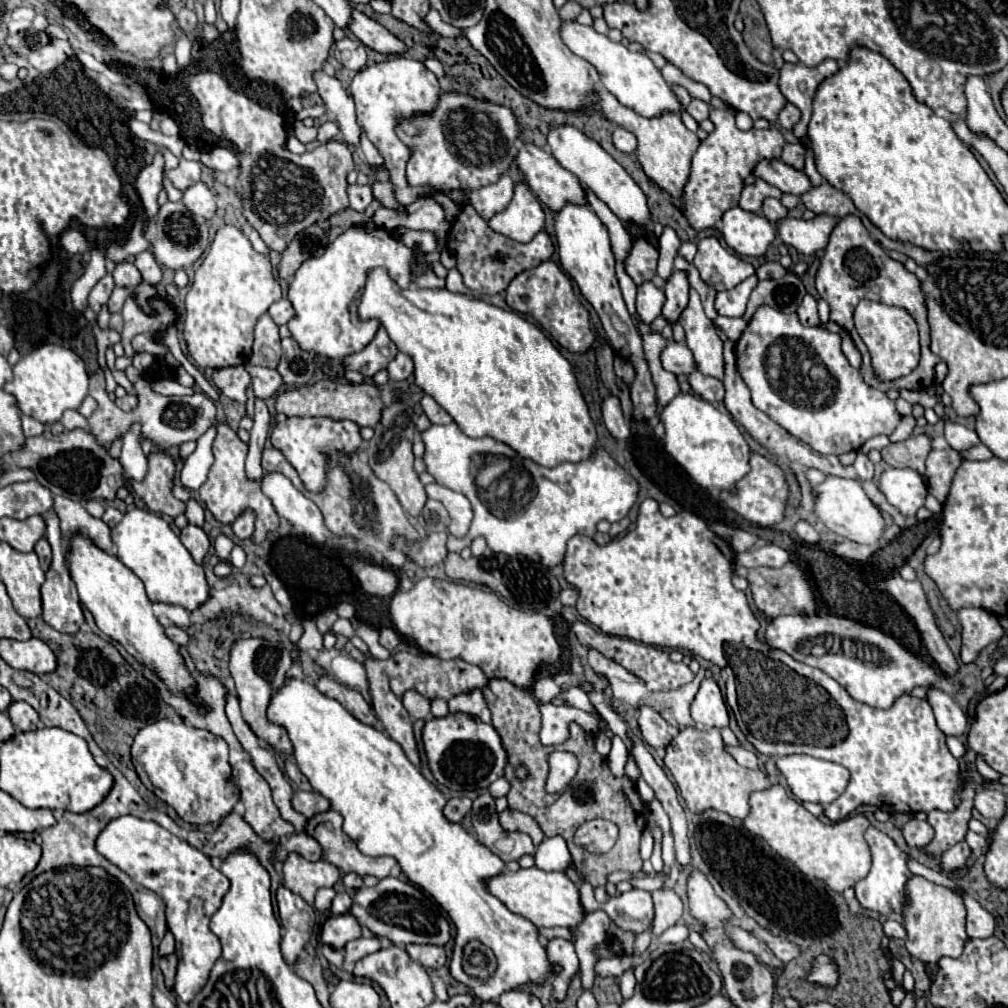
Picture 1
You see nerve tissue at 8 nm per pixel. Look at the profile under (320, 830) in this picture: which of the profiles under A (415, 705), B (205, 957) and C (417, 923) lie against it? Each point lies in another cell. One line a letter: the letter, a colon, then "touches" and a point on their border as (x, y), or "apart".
A: apart
B: apart
C: touches (388, 876)

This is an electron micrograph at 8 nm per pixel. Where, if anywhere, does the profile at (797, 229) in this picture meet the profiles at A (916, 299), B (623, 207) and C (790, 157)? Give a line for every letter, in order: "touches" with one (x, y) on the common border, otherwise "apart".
A: touches (830, 234)
B: apart
C: apart

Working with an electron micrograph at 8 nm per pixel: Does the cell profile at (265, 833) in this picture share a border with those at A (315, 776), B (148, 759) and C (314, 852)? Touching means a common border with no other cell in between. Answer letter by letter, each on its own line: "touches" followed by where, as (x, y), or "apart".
A: apart
B: touches (239, 791)
C: touches (285, 837)

